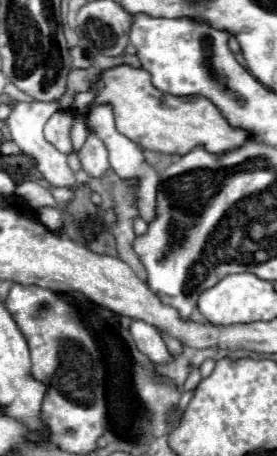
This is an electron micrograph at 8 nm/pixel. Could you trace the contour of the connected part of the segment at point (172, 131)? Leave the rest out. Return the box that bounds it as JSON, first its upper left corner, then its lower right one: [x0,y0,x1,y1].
[95,65,251,155]

